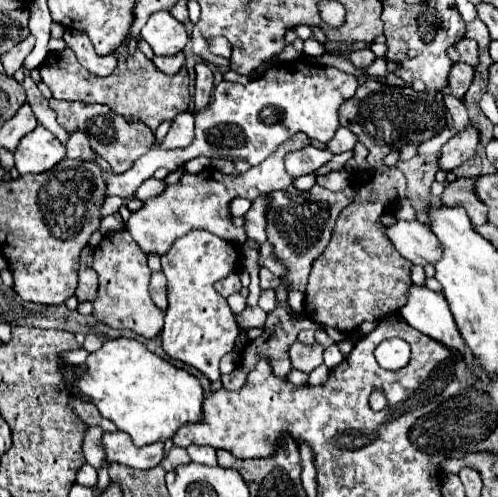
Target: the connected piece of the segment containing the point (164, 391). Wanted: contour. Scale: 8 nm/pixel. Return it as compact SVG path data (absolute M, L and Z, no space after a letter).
M108 340L88 356L86 366L88 372L78 380L78 390L90 396L100 414L112 420L118 430L130 434L134 446L170 440L182 426L202 420L204 390L200 380L156 356L138 340Z

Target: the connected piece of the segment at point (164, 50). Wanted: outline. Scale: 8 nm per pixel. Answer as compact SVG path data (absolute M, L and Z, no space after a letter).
M154 12L142 28L142 38L152 46L156 56L174 56L174 54L182 52L184 46L188 44L188 32L186 32L184 24L180 24L170 12Z

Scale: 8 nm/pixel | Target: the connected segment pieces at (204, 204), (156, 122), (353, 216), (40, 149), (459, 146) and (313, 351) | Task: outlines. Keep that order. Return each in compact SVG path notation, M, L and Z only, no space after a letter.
M206 168L198 174L184 174L176 184L168 186L160 196L144 200L142 208L132 212L126 220L126 230L132 234L136 244L146 254L166 254L170 246L188 234L194 228L204 228L224 240L232 240L238 244L244 244L246 232L244 228L238 228L232 224L230 216L230 202L238 196L246 196L250 190L250 176L244 174L240 178L224 176L216 168Z
M126 46L126 50L122 50L122 58L110 76L90 74L86 68L82 68L78 64L76 54L70 48L50 52L40 68L40 74L42 74L42 80L46 82L46 86L52 90L52 98L70 100L70 102L78 100L78 102L86 102L86 104L100 102L100 104L110 106L116 114L124 116L128 122L134 122L134 120L144 122L150 130L156 130L160 126L160 122L172 120L176 114L184 112L190 102L186 68L182 68L174 76L162 74L154 66L154 62L148 60L140 50L136 50L134 54L128 54L128 46Z
M380 168L376 176L366 182L358 192L356 198L350 206L346 206L334 226L332 240L312 264L310 272L310 282L304 292L304 314L314 320L316 324L322 326L332 326L340 332L350 332L358 328L362 322L376 322L388 314L400 312L400 308L406 304L406 290L410 288L410 270L412 262L402 258L396 250L394 244L386 238L384 230L386 226L380 222L380 216L384 214L384 204L388 200L396 198L406 198L406 178L398 168Z
M38 124L30 134L26 134L20 140L18 150L14 152L16 168L22 176L42 174L56 166L64 156L66 152L60 140L52 132L48 132L42 124Z
M468 126L464 132L452 136L440 150L440 158L438 158L440 170L450 172L456 166L464 164L468 158L472 158L476 154L476 144L478 144L478 132L472 126Z
M298 340L288 350L292 366L306 374L310 374L314 368L318 368L322 364L322 352L324 352L324 348L320 344L302 344Z

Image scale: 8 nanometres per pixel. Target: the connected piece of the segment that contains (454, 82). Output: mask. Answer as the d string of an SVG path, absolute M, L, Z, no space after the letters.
M458 62L456 66L452 66L452 70L450 70L450 94L454 98L462 100L464 94L466 94L466 90L472 84L472 78L474 78L474 68L472 66L462 64L462 62Z

